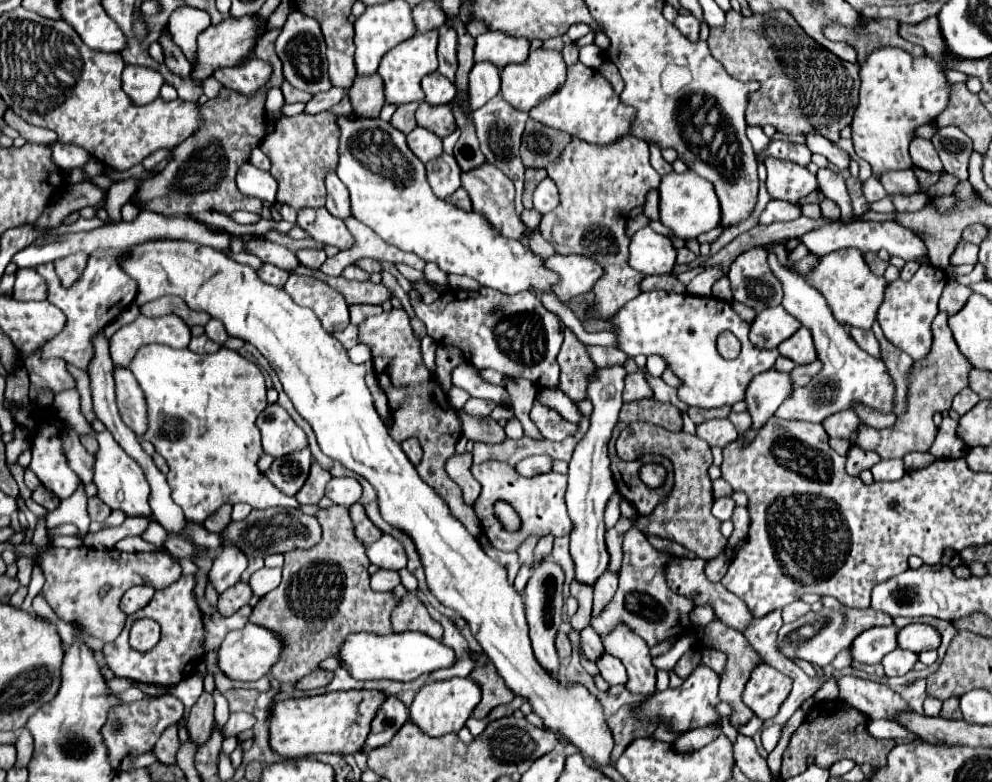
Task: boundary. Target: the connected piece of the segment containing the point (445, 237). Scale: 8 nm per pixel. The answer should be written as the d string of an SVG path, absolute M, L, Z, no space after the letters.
M339 119L341 127L341 145L339 145L339 165L337 165L337 177L345 183L345 187L351 193L351 209L353 217L365 223L369 229L373 229L383 241L397 245L403 251L411 251L419 255L423 261L437 263L445 273L455 275L467 275L475 281L479 281L483 287L497 289L505 295L515 295L521 291L533 291L537 295L541 293L553 293L553 287L559 281L559 275L545 267L545 259L535 255L531 249L521 245L515 239L507 239L499 235L491 223L481 215L475 215L475 211L463 211L445 199L435 197L427 183L427 171L425 165L411 153L405 133L397 131L391 123L381 119Z

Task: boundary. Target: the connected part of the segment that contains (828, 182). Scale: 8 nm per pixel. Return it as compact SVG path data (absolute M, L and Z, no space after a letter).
M819 169L817 173L817 179L819 179L819 189L821 193L835 201L841 209L841 221L845 223L853 223L855 221L855 213L853 213L853 205L851 205L851 197L847 193L847 187L845 187L845 179L841 173L837 171L831 171L831 169Z

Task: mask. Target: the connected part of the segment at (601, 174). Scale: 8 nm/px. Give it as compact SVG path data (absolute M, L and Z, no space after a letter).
M627 135L613 145L591 145L591 143L573 139L567 145L567 149L561 153L561 157L553 165L549 165L547 173L559 187L559 195L561 195L561 203L555 209L557 219L553 225L553 241L557 245L569 247L571 253L587 255L601 263L601 267L605 269L605 275L593 287L595 303L599 305L599 311L603 313L603 317L613 317L617 309L621 309L627 301L631 301L635 295L641 293L639 285L641 285L643 273L631 269L627 263L631 239L625 235L625 223L627 223L629 211L637 205L643 205L647 193L651 189L657 189L661 181L661 175L655 173L655 169L649 163L649 145L647 141L633 135Z

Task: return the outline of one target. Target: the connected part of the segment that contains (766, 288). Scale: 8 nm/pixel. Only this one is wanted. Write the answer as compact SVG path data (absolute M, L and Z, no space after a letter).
M749 249L741 253L729 267L733 299L753 307L757 313L775 307L783 299L781 283L775 279L767 265L767 251Z

